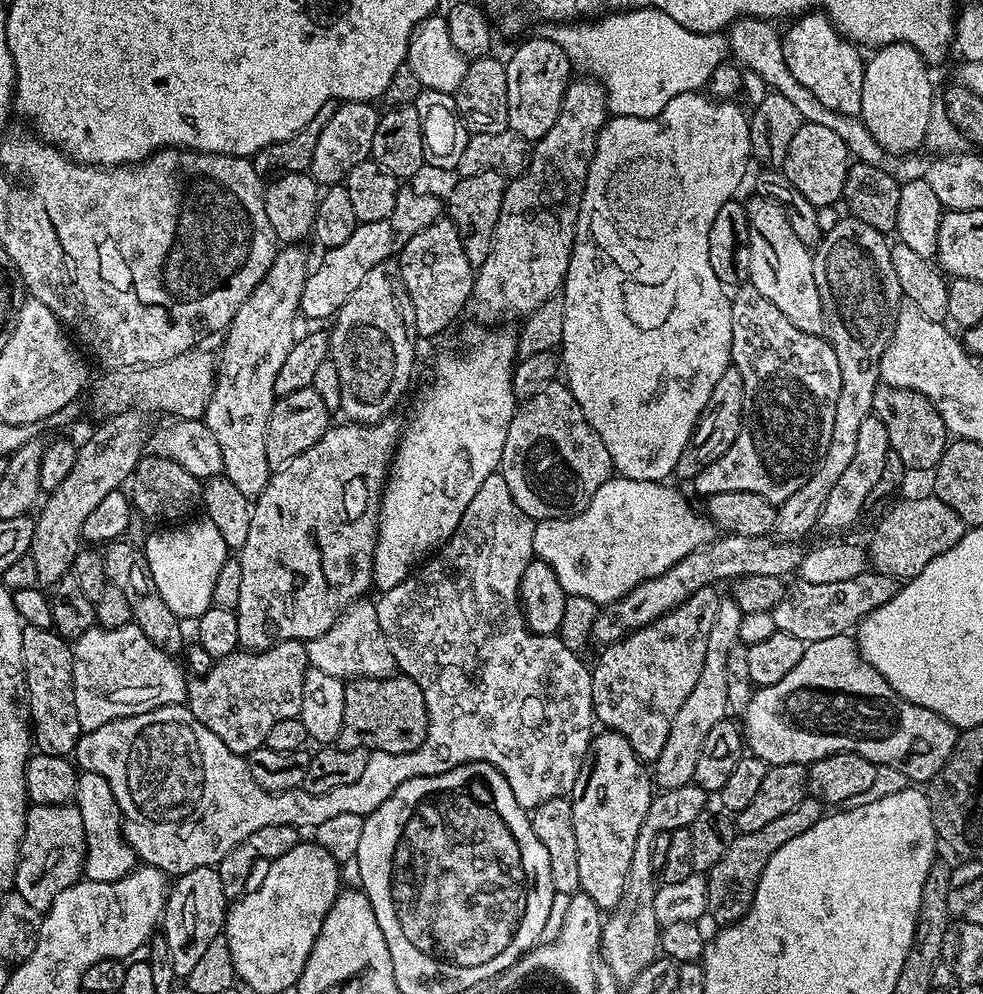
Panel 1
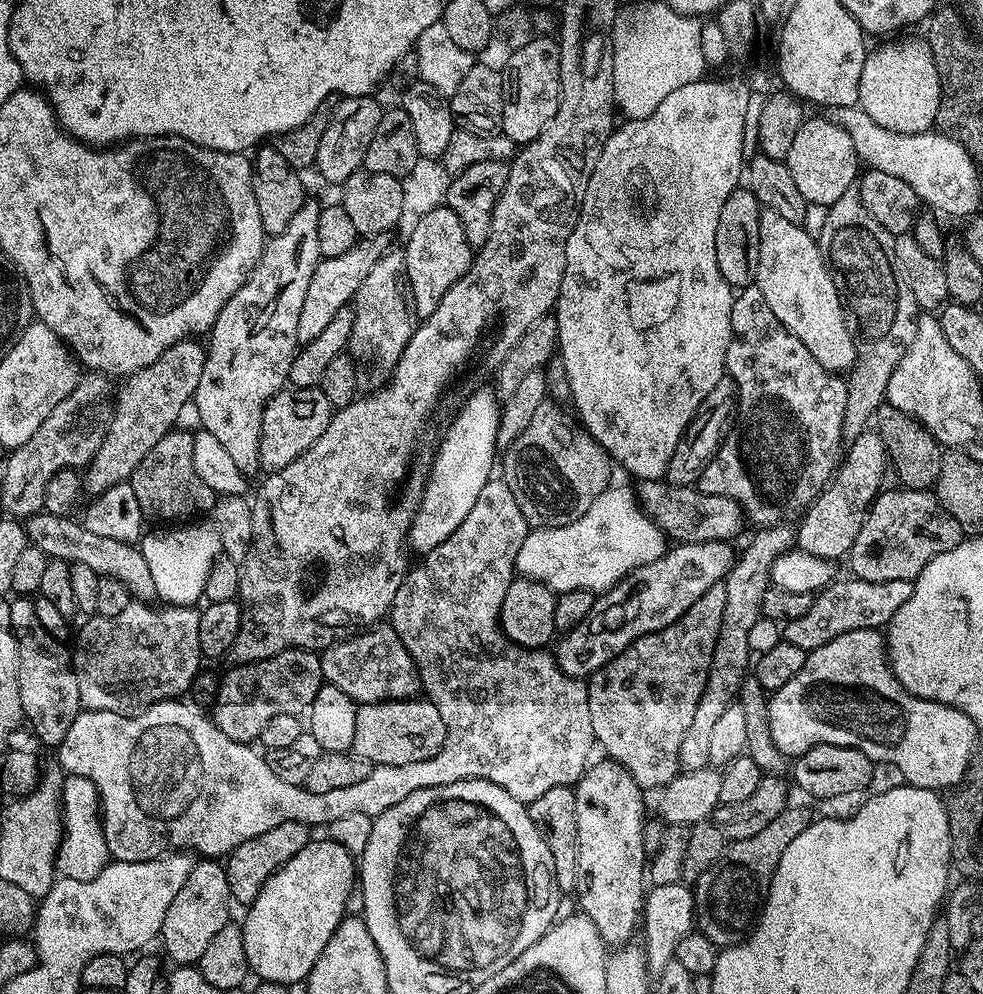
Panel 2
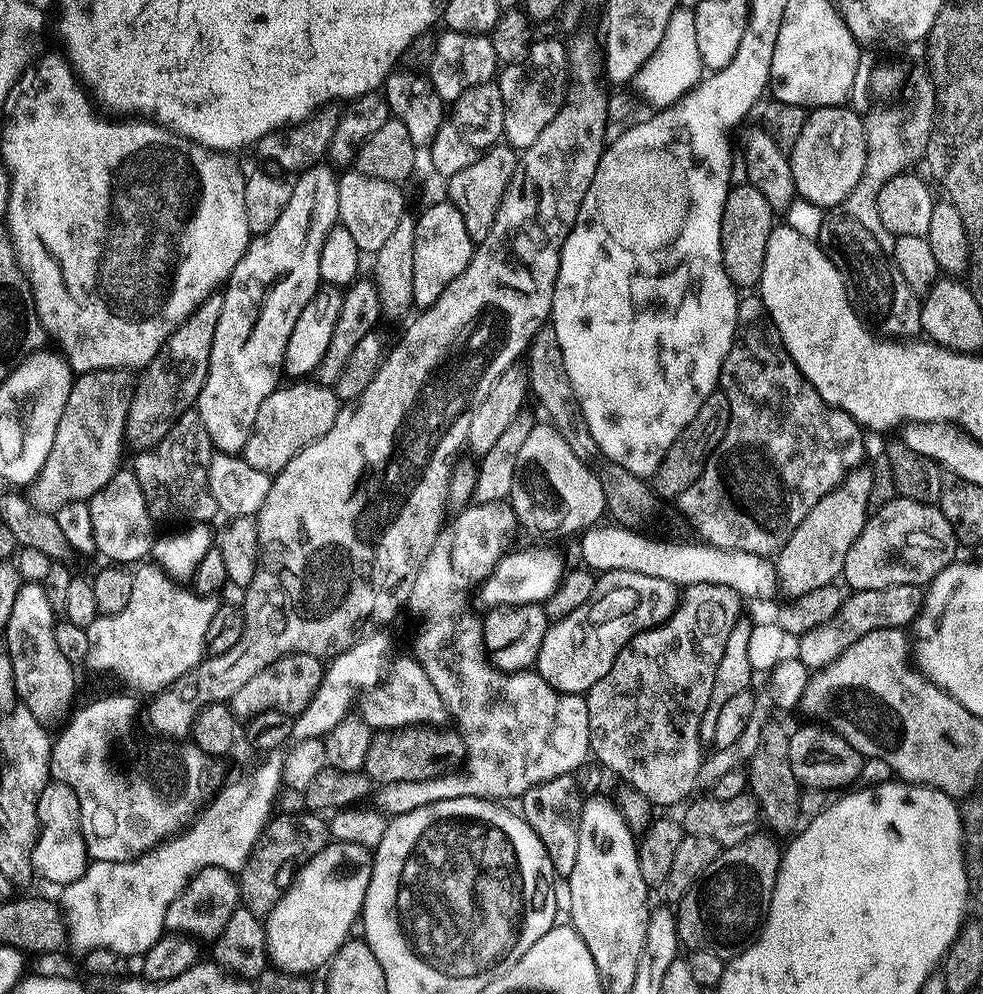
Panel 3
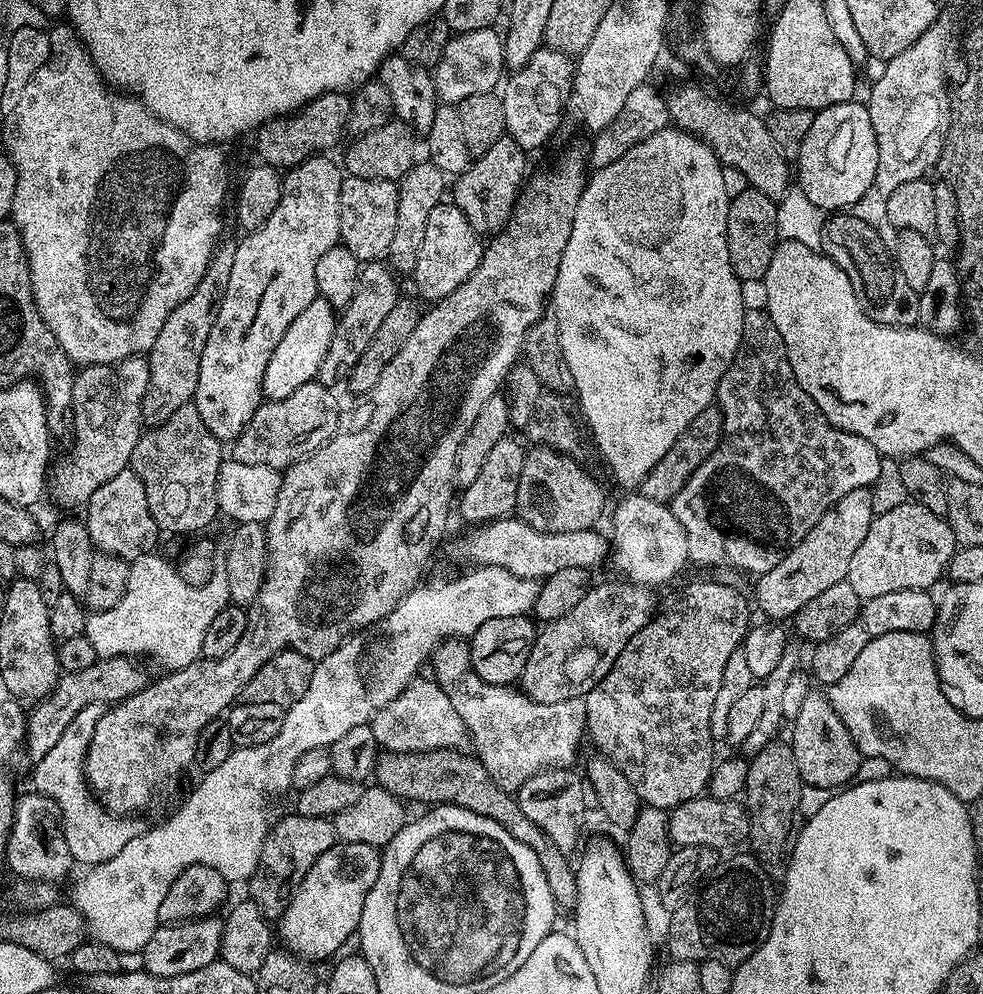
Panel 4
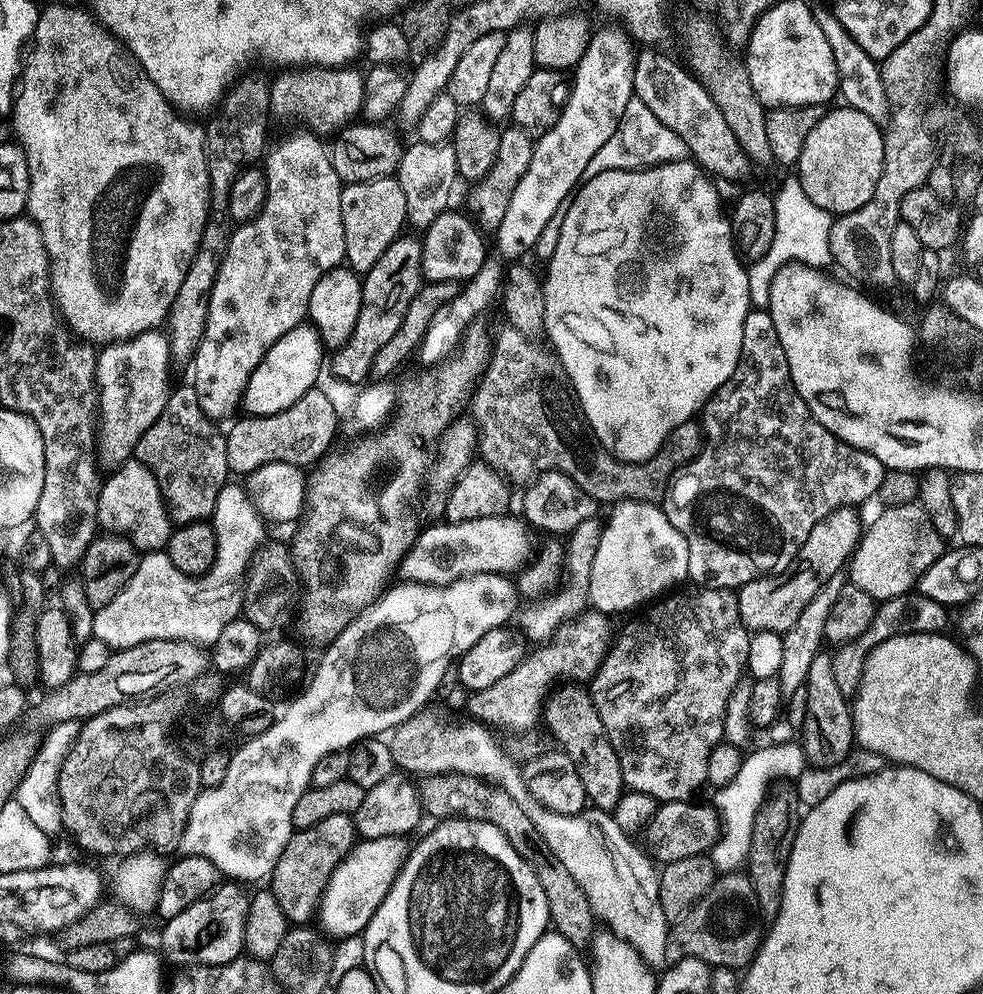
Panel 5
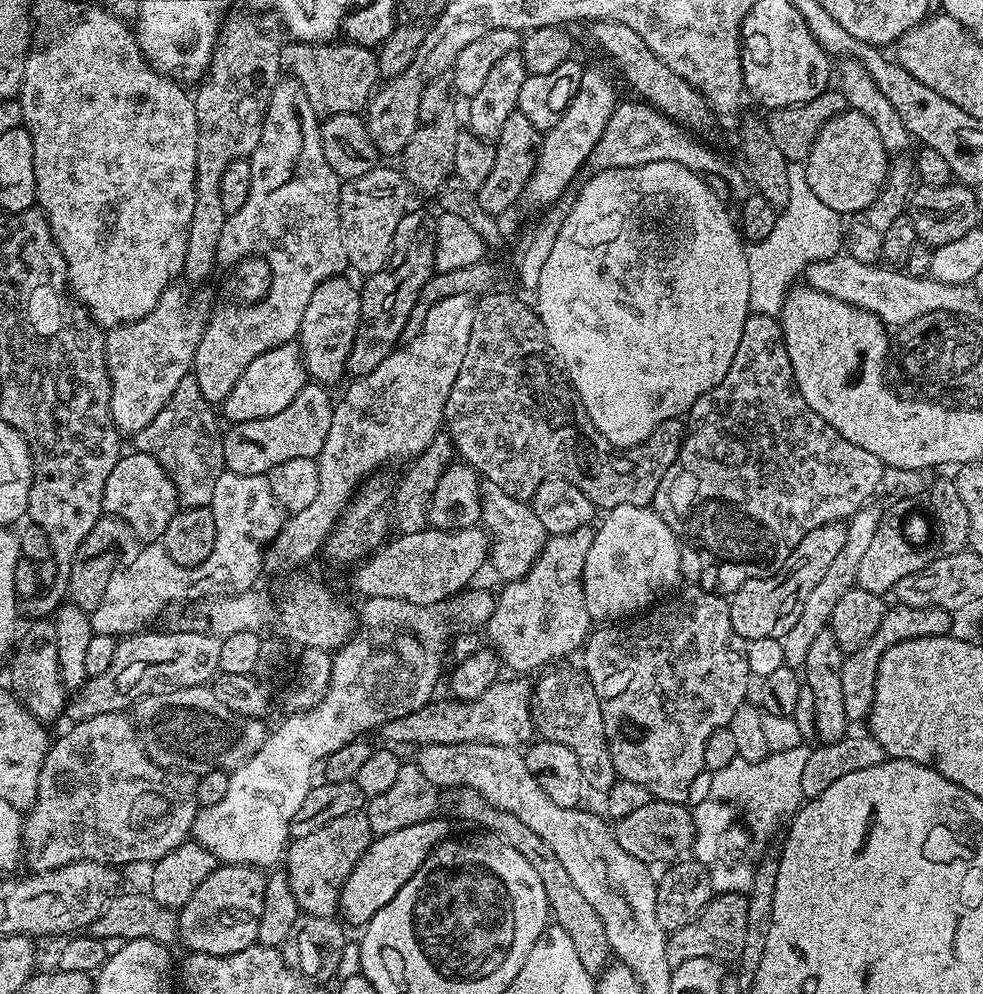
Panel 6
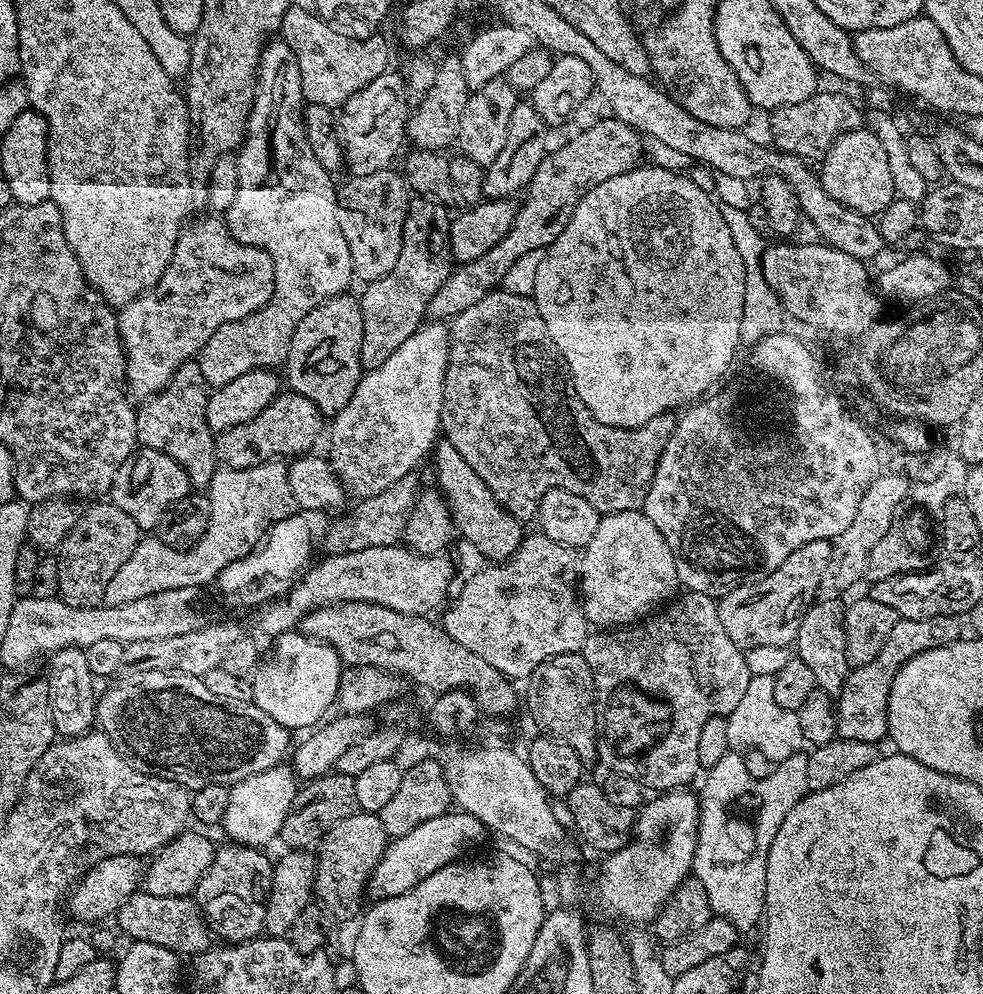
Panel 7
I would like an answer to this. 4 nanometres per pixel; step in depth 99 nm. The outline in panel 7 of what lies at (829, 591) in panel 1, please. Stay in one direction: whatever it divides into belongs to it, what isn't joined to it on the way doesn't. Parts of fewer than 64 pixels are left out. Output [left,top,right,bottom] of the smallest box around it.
[835,616,961,743]

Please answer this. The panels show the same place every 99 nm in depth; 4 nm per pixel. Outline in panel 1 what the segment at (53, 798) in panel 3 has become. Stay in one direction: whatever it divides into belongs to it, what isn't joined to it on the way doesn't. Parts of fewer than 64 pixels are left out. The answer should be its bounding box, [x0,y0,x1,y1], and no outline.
[74,771,137,882]

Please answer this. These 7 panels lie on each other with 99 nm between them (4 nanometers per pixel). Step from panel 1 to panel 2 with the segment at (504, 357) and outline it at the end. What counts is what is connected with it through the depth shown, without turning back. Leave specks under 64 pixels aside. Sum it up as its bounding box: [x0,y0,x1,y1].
[407,391,501,554]

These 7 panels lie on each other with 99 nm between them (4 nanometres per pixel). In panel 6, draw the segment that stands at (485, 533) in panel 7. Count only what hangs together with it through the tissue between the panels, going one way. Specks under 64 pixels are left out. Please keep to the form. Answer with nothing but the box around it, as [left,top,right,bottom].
[480,480,550,581]

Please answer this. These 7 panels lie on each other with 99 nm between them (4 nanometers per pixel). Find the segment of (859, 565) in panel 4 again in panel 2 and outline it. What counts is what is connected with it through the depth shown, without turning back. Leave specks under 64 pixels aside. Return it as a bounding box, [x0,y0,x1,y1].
[846,486,962,582]

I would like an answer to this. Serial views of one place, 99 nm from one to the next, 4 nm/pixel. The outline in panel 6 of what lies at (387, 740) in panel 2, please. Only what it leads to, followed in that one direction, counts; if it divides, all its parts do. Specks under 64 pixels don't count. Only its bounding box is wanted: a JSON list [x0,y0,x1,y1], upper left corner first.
[442,788,613,978]

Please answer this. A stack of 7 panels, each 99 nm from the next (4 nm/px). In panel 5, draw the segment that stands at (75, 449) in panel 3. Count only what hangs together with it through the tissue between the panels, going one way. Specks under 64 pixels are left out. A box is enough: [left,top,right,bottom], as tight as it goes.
[96,330,170,466]

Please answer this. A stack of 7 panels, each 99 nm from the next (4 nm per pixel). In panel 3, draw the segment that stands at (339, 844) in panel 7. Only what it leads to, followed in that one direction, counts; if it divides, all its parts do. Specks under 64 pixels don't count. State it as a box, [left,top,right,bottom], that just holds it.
[238,810,330,918]

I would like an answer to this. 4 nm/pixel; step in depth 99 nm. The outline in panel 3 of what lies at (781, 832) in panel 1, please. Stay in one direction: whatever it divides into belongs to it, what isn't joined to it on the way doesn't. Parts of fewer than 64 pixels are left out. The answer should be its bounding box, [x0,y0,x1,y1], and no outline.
[675,831,782,958]

